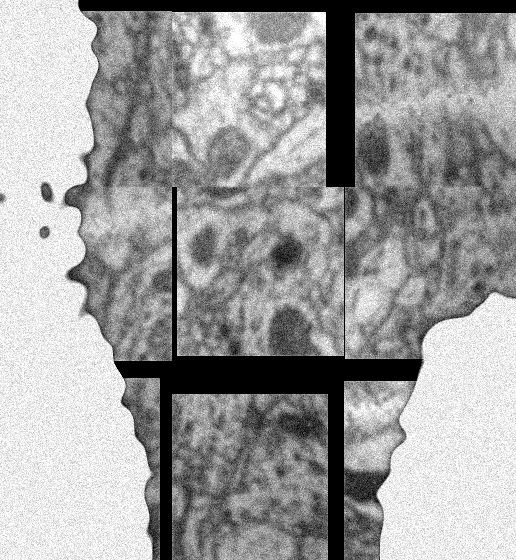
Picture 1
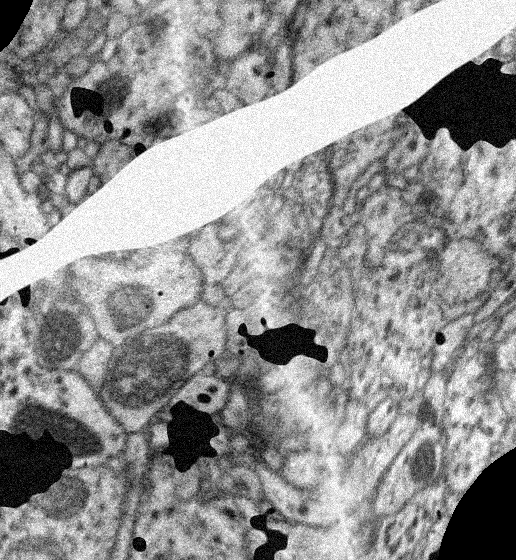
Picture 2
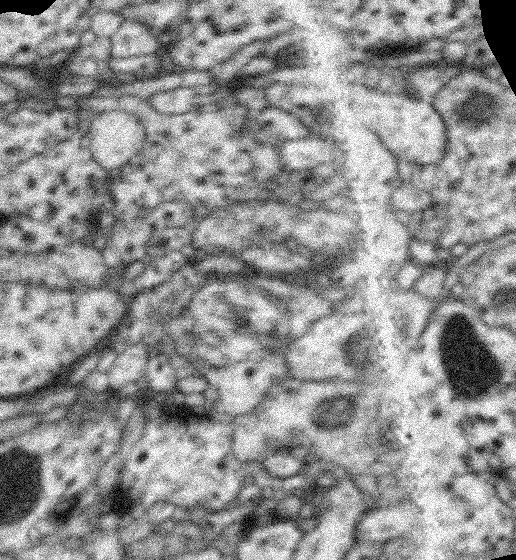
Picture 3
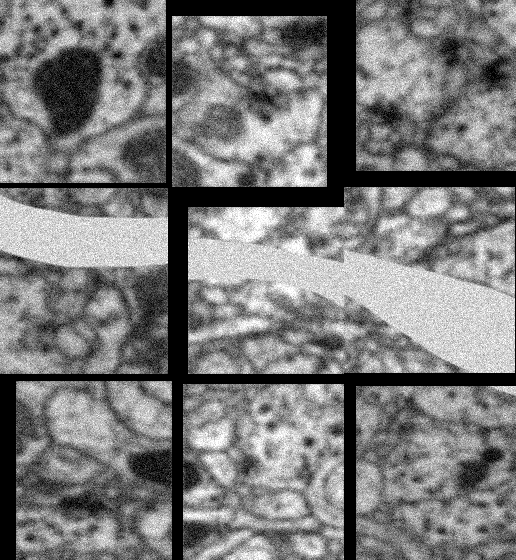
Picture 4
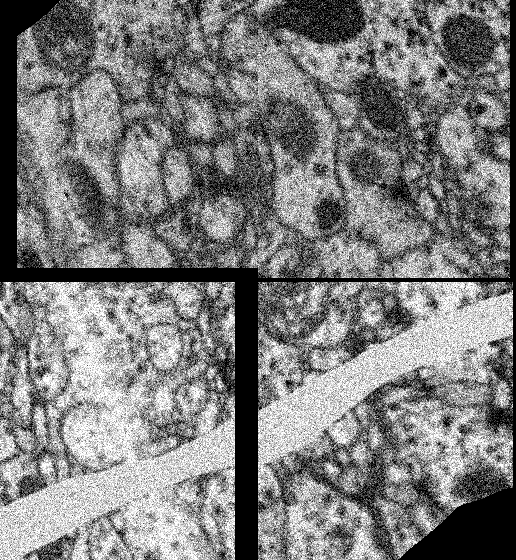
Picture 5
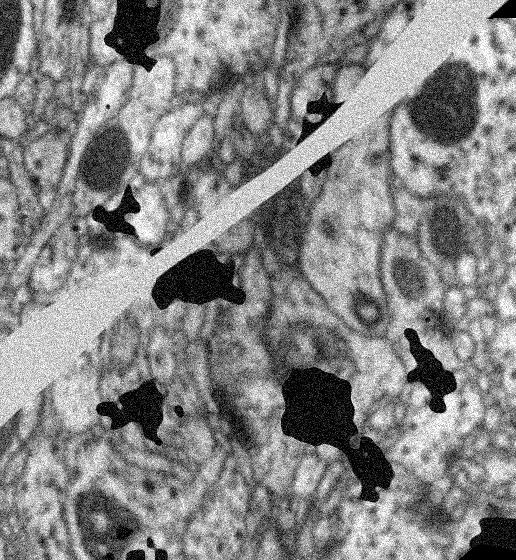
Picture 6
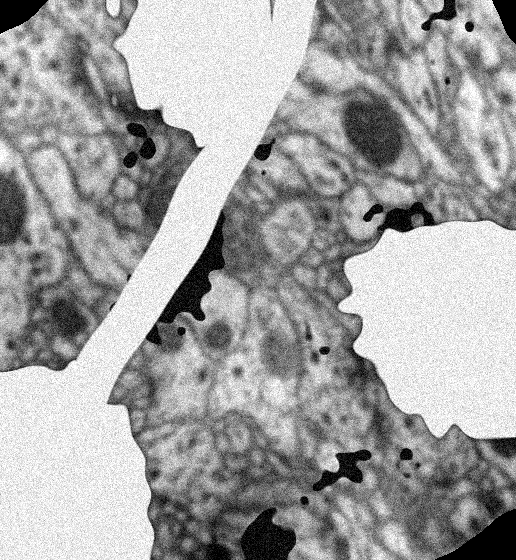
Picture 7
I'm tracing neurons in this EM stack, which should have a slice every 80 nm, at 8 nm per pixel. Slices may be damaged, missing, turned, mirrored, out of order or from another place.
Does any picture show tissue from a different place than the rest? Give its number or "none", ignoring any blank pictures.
none

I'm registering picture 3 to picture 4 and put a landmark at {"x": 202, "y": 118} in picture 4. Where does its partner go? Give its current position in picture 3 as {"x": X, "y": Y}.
{"x": 350, "y": 409}

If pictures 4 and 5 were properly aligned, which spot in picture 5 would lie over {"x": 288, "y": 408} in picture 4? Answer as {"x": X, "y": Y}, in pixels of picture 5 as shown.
{"x": 136, "y": 317}

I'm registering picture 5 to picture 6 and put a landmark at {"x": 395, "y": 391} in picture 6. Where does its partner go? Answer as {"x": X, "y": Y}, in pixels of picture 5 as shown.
{"x": 376, "y": 287}

